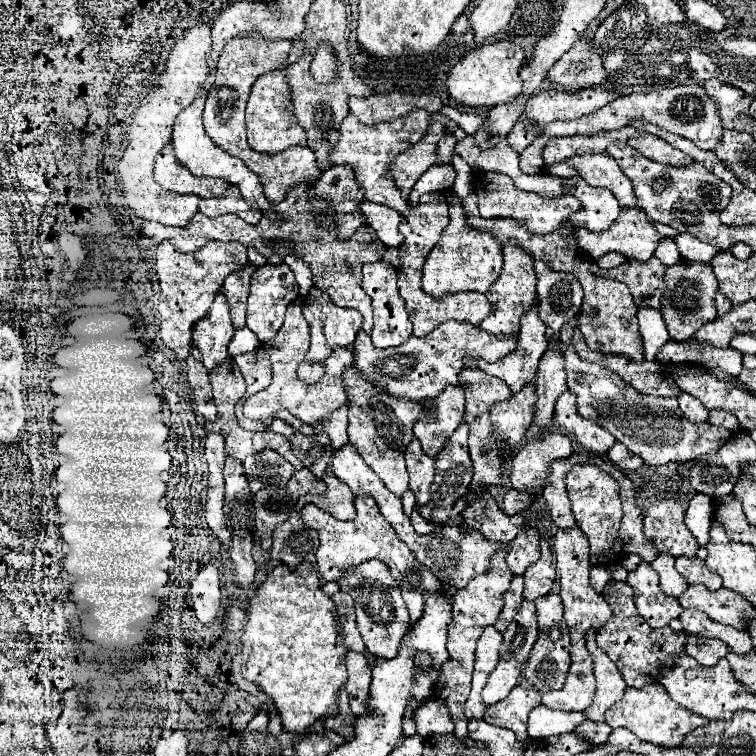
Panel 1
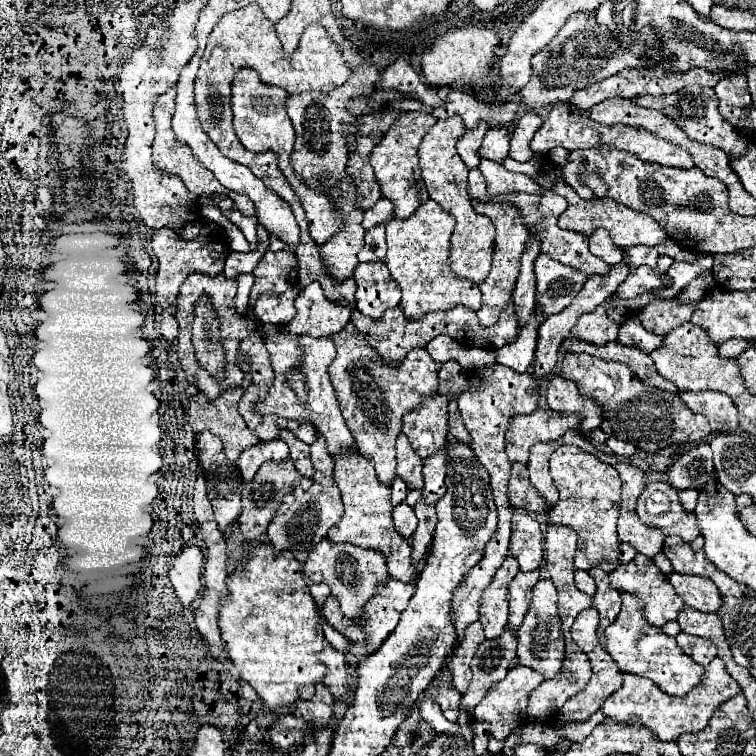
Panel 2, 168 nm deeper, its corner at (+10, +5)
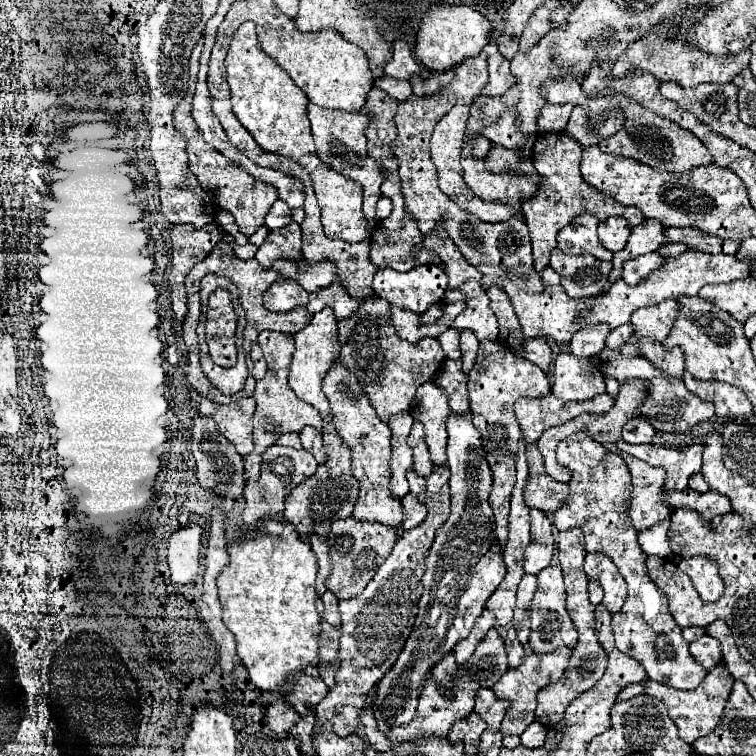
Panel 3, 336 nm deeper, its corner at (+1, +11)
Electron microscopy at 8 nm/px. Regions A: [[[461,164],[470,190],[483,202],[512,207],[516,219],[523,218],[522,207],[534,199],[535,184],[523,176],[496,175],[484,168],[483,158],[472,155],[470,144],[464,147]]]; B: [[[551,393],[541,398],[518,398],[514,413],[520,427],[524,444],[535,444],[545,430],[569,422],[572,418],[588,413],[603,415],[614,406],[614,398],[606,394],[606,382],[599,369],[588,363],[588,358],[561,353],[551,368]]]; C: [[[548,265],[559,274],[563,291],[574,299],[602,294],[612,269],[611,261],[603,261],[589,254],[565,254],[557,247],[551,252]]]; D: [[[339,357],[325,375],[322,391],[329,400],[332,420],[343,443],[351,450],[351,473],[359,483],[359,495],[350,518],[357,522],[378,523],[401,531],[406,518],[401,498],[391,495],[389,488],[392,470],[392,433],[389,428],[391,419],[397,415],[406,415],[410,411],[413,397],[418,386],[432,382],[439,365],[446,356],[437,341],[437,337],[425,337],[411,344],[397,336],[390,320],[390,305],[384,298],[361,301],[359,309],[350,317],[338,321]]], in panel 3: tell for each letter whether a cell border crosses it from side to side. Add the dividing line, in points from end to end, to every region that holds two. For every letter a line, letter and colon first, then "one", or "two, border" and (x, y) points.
A: one
B: two, border (551, 393), (564, 400), (576, 401), (591, 399), (602, 393), (605, 394)
C: one
D: two, border (336, 361), (343, 365), (358, 381), (359, 388), (375, 414), (388, 425)

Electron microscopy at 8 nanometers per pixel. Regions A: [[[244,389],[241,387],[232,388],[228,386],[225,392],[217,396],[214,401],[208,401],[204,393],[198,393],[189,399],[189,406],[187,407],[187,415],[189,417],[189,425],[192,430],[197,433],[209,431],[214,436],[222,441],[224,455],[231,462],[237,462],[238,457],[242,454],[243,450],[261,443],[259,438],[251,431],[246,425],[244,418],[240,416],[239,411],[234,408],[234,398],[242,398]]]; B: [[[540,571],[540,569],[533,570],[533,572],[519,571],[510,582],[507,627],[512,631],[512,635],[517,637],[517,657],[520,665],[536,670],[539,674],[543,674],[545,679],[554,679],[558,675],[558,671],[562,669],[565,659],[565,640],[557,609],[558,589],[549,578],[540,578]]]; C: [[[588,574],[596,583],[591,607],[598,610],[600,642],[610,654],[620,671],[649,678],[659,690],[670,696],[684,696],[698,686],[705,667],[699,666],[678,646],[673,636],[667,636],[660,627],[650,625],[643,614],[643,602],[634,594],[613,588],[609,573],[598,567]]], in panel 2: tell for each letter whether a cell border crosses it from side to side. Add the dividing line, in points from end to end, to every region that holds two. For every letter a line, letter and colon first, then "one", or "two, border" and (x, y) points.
A: one
B: two, border (541, 579), (531, 590), (531, 598), (522, 623), (517, 629), (517, 636)
C: two, border (620, 591), (621, 606), (617, 616), (600, 634), (604, 638), (605, 644)

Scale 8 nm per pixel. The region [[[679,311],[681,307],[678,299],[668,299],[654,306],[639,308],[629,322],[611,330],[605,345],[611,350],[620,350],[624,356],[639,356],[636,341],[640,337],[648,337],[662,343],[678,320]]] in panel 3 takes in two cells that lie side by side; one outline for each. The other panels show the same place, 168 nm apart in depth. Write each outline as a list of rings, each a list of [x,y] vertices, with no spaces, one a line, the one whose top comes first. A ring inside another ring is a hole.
[[[668,299],[654,306],[639,308],[630,319],[634,327],[634,336],[627,339],[620,349],[621,353],[624,353],[624,356],[639,356],[636,341],[640,337],[648,337],[662,343],[678,320],[679,311],[681,307],[678,299]]]
[[[629,321],[618,326],[618,328],[612,329],[611,333],[607,336],[605,345],[611,348],[611,350],[620,350],[627,339],[631,339],[631,336],[634,336],[634,327],[631,321]]]

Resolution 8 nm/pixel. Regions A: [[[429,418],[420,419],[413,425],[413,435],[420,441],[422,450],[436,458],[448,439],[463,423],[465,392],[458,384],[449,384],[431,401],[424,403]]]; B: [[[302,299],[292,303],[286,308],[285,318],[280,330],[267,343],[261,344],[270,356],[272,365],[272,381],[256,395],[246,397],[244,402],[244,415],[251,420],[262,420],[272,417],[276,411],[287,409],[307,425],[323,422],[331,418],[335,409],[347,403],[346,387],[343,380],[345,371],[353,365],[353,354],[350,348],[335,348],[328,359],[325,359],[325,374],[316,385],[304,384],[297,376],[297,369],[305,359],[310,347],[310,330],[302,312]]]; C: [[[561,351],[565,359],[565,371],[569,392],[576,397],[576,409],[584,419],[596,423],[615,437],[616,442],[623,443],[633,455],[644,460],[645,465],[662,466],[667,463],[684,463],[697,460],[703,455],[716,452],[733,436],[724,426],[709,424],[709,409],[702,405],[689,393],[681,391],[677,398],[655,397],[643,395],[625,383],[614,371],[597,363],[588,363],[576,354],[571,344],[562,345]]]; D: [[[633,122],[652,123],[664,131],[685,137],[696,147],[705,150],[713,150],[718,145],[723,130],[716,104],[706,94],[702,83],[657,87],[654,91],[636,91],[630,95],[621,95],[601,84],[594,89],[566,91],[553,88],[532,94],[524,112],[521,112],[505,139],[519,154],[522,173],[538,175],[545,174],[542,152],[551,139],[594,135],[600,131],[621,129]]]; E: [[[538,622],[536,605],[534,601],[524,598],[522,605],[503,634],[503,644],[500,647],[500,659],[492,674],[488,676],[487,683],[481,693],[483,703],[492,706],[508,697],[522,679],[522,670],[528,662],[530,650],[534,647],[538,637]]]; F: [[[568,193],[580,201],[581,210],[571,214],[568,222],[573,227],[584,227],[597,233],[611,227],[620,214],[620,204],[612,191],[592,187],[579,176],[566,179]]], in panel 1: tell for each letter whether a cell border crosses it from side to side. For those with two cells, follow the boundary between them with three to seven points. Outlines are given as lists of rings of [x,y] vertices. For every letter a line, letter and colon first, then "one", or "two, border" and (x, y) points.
A: one
B: one
C: two, border (677, 398), (680, 412), (689, 422), (708, 424)
D: two, border (619, 94), (600, 108), (577, 118), (553, 120), (519, 154)
E: one
F: one

